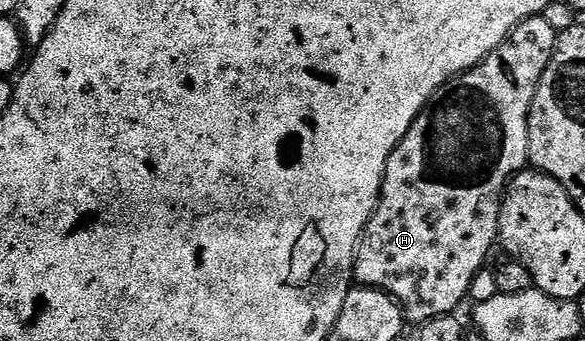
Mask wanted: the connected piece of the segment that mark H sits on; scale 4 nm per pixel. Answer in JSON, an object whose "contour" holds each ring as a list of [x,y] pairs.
{"contour":[[[548,16],[527,18],[525,22],[518,23],[512,29],[508,41],[500,45],[494,53],[486,55],[477,66],[458,75],[457,78],[451,78],[446,85],[438,88],[438,92],[434,92],[434,96],[426,104],[426,108],[414,120],[410,132],[406,132],[406,136],[398,144],[398,148],[394,148],[394,152],[386,164],[386,176],[380,189],[380,199],[376,205],[376,211],[373,212],[371,220],[366,224],[364,235],[360,237],[360,243],[356,245],[354,278],[361,286],[369,286],[390,295],[404,309],[405,319],[409,323],[423,324],[443,314],[459,311],[459,306],[466,302],[469,297],[476,274],[485,269],[487,262],[484,261],[487,260],[492,245],[495,247],[500,237],[500,204],[508,189],[508,184],[529,165],[528,113],[542,76],[556,51],[557,37],[557,27],[552,27],[552,22]]]}

